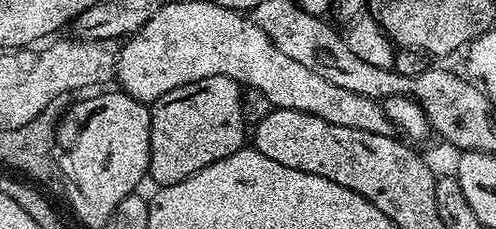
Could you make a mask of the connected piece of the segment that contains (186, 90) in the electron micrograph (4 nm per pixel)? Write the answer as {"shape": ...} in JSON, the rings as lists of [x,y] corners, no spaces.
{"shape":[[[212,76],[167,90],[167,94],[152,101],[148,179],[153,179],[157,186],[183,182],[191,178],[191,174],[211,166],[211,162],[219,162],[219,158],[227,158],[246,147],[247,125],[241,109],[242,91],[242,85],[231,78]]]}

